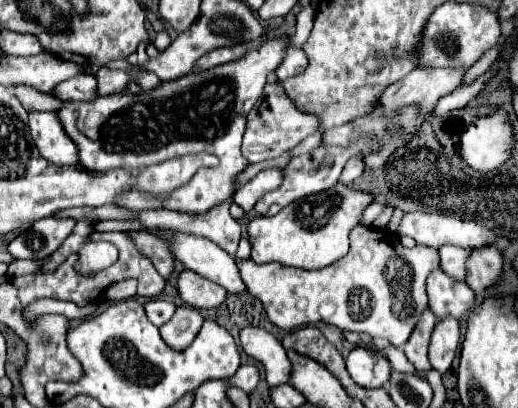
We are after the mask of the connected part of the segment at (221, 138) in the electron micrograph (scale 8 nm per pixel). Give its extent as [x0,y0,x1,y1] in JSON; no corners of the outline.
[58,37,288,213]

